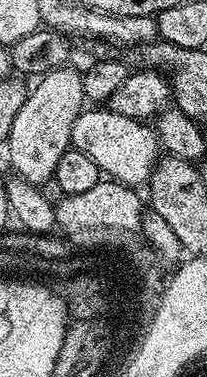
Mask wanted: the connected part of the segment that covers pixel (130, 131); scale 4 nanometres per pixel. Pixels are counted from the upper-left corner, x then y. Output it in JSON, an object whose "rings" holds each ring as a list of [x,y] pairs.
{"rings":[[[109,107],[83,108],[76,123],[72,123],[70,143],[73,148],[84,151],[109,180],[131,187],[145,186],[160,160],[157,132],[147,122],[116,115]]]}

